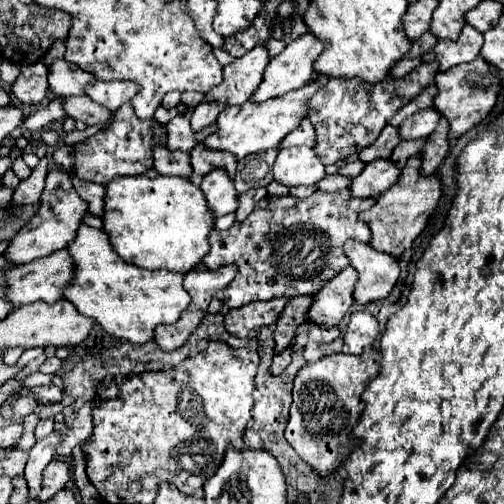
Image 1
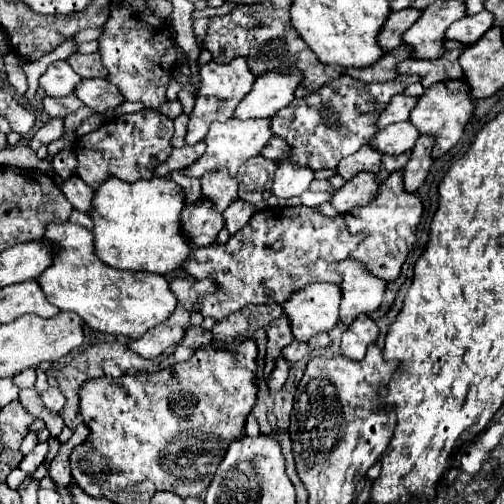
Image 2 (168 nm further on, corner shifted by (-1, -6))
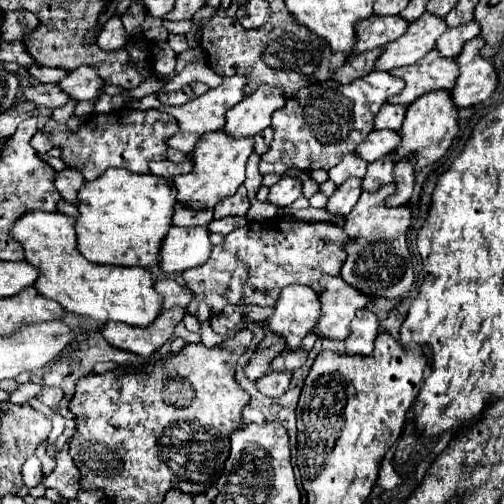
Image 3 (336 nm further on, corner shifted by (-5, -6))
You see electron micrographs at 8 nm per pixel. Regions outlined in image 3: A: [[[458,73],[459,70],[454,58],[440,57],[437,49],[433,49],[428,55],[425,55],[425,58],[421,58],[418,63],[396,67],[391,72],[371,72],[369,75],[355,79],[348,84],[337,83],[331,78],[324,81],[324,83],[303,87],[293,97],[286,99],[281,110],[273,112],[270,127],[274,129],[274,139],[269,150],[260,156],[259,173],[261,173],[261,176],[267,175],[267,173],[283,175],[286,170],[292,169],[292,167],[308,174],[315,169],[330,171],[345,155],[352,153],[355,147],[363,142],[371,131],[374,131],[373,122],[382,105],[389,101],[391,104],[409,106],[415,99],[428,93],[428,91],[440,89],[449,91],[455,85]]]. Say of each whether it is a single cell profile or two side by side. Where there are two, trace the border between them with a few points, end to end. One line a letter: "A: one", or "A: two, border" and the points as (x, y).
A: two, border (390, 72), (391, 75), (399, 77), (404, 84), (400, 91), (388, 100)

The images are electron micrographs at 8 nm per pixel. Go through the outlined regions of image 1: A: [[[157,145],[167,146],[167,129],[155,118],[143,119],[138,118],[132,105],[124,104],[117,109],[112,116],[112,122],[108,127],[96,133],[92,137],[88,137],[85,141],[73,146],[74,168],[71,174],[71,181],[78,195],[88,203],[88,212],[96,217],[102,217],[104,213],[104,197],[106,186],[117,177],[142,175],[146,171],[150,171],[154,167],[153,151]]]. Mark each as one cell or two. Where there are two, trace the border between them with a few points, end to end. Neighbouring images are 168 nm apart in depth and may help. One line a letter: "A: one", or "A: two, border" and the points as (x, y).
A: two, border (72, 174), (77, 175), (82, 180), (91, 180), (104, 185)

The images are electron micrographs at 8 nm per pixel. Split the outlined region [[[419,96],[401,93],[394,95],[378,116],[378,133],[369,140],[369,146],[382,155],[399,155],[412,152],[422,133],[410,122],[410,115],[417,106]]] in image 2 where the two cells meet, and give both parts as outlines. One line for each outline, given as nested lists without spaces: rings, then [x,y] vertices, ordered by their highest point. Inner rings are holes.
[[[405,92],[394,95],[384,111],[378,116],[377,125],[379,129],[385,129],[393,123],[410,120],[410,115],[414,107],[417,106],[418,99],[419,96],[406,95]]]
[[[410,120],[388,125],[385,129],[380,129],[376,135],[369,140],[369,146],[382,155],[399,155],[412,152],[417,138],[422,133],[413,126]]]

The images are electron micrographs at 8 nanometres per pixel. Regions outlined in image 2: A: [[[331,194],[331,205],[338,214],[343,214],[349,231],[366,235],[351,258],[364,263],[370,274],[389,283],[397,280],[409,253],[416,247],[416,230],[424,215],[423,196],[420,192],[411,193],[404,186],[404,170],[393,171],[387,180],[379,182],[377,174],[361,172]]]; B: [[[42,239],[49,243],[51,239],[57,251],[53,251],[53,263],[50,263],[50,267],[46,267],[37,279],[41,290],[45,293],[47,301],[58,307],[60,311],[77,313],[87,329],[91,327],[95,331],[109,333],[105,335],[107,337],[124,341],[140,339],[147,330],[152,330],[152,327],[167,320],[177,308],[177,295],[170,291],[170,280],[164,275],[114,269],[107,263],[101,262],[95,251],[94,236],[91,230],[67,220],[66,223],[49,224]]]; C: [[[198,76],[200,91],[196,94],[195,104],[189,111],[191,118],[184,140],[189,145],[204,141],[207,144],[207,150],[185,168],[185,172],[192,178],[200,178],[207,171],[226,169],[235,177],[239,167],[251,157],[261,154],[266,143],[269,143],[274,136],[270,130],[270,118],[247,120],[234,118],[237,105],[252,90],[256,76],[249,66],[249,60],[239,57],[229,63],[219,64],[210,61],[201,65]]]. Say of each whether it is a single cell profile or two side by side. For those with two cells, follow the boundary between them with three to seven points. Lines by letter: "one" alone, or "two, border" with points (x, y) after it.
A: two, border (380, 182), (377, 192), (368, 203), (362, 206), (357, 205), (343, 214)
B: one
C: two, border (233, 118), (229, 118), (226, 121), (214, 121), (209, 126), (204, 140)

